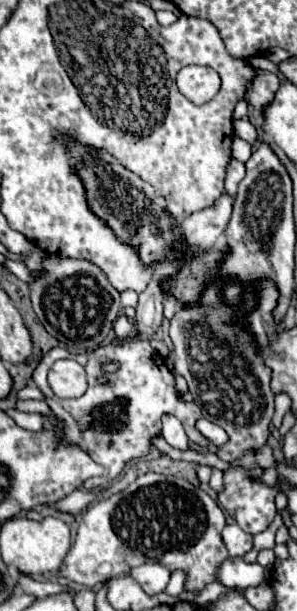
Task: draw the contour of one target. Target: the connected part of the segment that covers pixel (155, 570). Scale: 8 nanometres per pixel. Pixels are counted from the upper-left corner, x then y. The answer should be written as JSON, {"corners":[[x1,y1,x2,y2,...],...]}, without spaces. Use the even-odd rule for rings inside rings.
{"corners":[[145,563,145,565,139,565,139,567,133,567,129,571,129,575,149,593,149,595,155,595,155,593,161,593,165,591,167,583,169,583,169,577,171,577,171,571,167,567,163,567,161,563]]}

